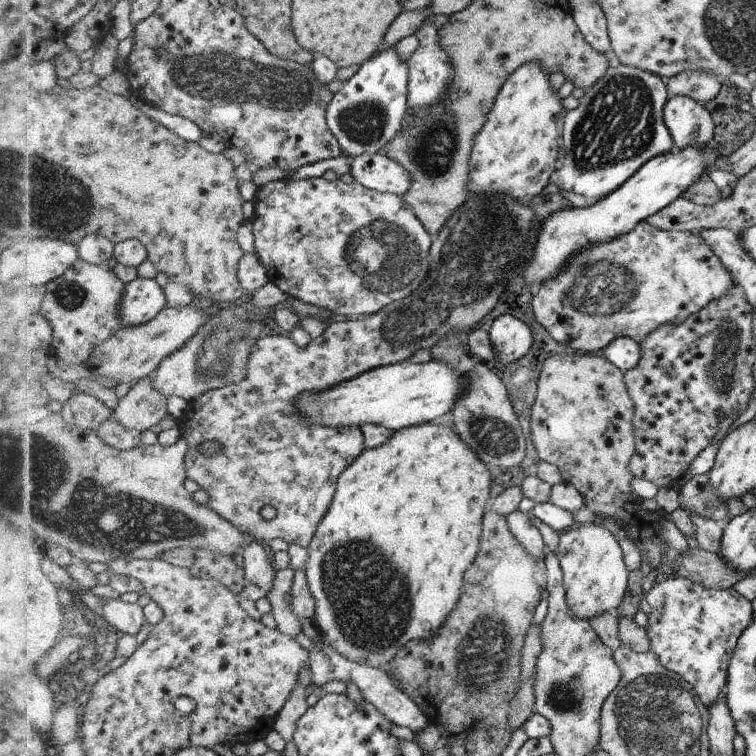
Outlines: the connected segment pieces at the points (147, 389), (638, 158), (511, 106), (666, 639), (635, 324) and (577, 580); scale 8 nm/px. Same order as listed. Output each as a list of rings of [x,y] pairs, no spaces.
[[[156,378],[139,380],[120,400],[115,418],[129,429],[147,431],[158,427],[170,415],[168,395],[156,385]]]
[[[628,65],[610,67],[594,86],[585,90],[584,96],[579,99],[579,106],[566,115],[562,126],[562,146],[566,156],[562,159],[563,166],[558,171],[560,179],[555,189],[572,190],[595,202],[616,191],[650,159],[672,152],[674,140],[664,119],[667,91],[668,83],[663,77]]]
[[[528,63],[522,67],[518,67],[512,75],[509,76],[507,82],[500,90],[500,94],[495,98],[494,104],[490,109],[490,112],[485,118],[482,128],[477,132],[474,139],[474,156],[470,157],[469,160],[469,183],[467,184],[468,196],[472,195],[486,195],[488,196],[502,193],[511,196],[514,200],[523,201],[526,198],[532,198],[534,196],[542,194],[542,188],[548,184],[548,178],[552,176],[552,172],[556,170],[554,164],[556,164],[556,158],[558,158],[558,114],[562,112],[562,104],[560,104],[560,98],[556,98],[558,91],[554,92],[550,88],[550,80],[546,80],[546,74],[543,72],[541,65],[538,63]]]
[[[670,576],[645,594],[640,607],[648,617],[646,632],[660,664],[692,684],[699,701],[709,706],[726,691],[729,662],[737,640],[754,619],[751,602],[736,587],[712,590]]]
[[[648,220],[638,223],[633,231],[628,235],[617,237],[609,243],[598,243],[592,247],[583,249],[578,255],[575,255],[571,262],[565,267],[565,270],[556,275],[553,279],[546,281],[540,285],[540,290],[531,300],[532,310],[536,320],[544,327],[544,330],[558,342],[558,344],[567,344],[577,352],[592,353],[603,350],[620,337],[628,337],[634,339],[641,344],[646,335],[656,330],[662,325],[683,321],[690,315],[697,313],[704,308],[708,303],[725,295],[729,288],[734,285],[734,278],[730,276],[729,269],[726,269],[722,264],[721,259],[712,251],[712,249],[702,240],[702,237],[696,233],[688,231],[665,231],[651,225]]]
[[[584,523],[570,528],[559,536],[559,545],[555,554],[561,563],[564,583],[567,589],[565,597],[571,615],[583,621],[592,620],[612,608],[618,608],[628,588],[628,567],[624,564],[625,555],[616,537],[600,524]]]

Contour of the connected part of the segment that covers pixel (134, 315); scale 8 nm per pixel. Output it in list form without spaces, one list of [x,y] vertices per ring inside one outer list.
[[[138,277],[125,290],[120,316],[124,327],[140,326],[156,319],[168,304],[166,288],[156,279]]]

